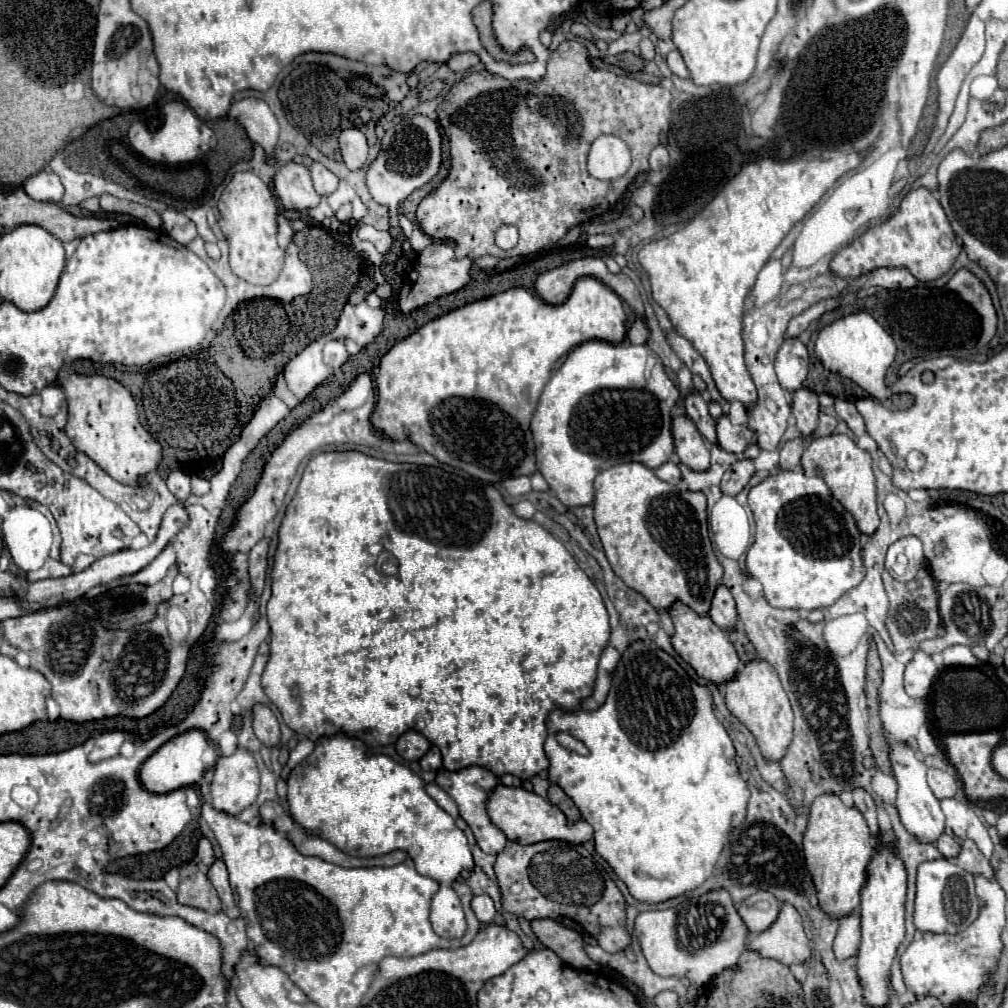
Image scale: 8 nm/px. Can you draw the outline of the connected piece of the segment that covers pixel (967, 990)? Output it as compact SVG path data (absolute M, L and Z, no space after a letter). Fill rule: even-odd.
M981 874L975 876L977 896L985 900L979 918L961 934L919 934L901 954L901 972L915 996L935 996L945 1006L959 1000L977 1000L979 986L987 982L987 974L997 968L1001 954L1001 928L1005 926L1005 892L997 880Z

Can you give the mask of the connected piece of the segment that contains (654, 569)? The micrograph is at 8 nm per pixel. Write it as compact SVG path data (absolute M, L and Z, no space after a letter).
M641 462L615 464L595 478L595 524L613 572L645 594L657 610L681 600L697 614L707 614L723 568L707 536L705 494L683 490L655 476Z

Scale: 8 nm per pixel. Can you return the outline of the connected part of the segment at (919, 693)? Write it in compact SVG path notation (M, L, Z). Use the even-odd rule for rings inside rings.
M917 650L913 660L905 668L905 690L911 698L925 698L937 678L939 668L925 652Z

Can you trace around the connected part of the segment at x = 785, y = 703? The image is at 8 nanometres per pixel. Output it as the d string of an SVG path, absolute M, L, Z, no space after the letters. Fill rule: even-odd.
M761 658L749 660L737 670L735 678L725 682L723 692L727 708L755 734L763 756L767 760L781 760L793 738L793 710L775 668Z

